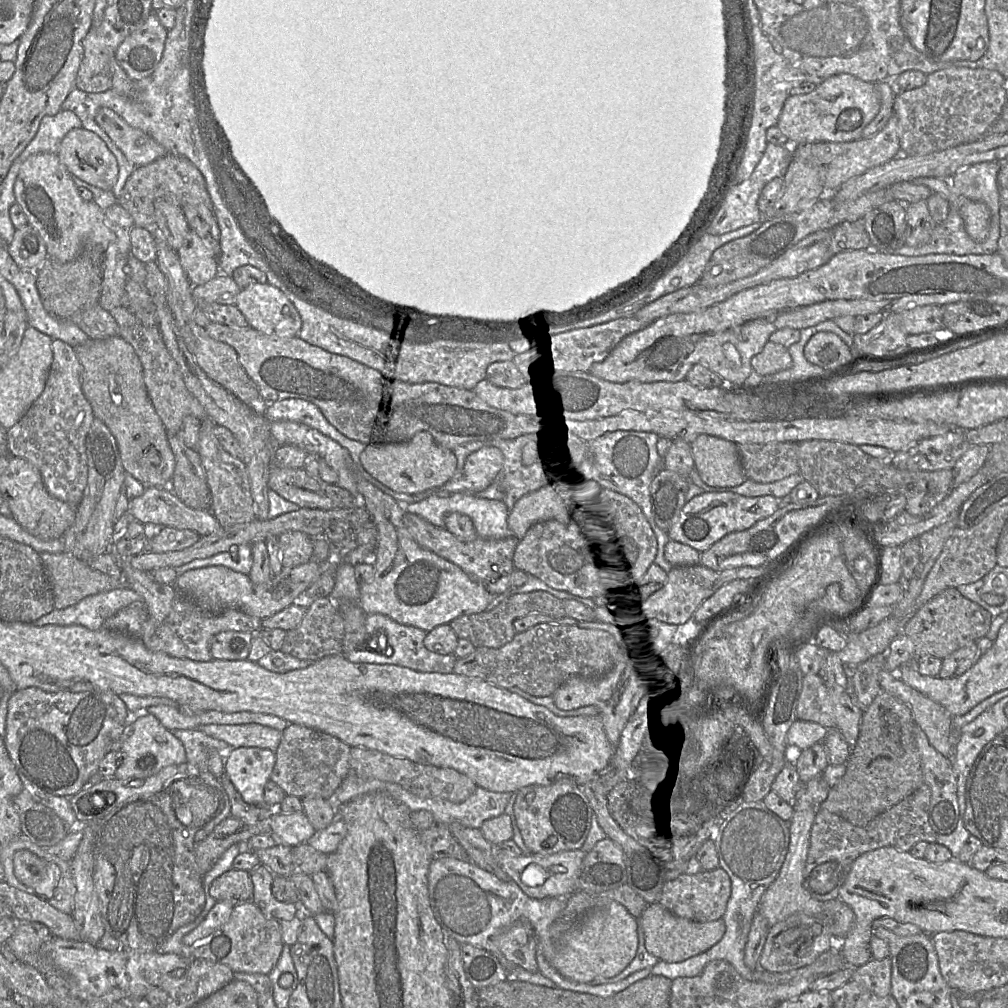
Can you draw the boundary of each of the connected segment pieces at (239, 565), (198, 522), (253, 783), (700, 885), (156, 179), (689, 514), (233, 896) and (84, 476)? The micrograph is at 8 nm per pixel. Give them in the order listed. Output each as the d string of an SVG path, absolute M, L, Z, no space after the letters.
M241 544L232 546L228 551L221 552L210 557L194 559L186 564L175 568L177 575L188 570L206 566L225 566L236 572L249 575L252 566L252 545Z
M169 487L145 488L141 496L129 500L128 513L143 524L190 529L200 536L223 530L211 510L187 507Z
M238 747L223 757L225 774L243 800L252 805L265 805L264 787L271 778L275 753L258 747Z
M719 866L696 874L683 873L664 880L659 902L676 916L692 921L709 922L722 918L731 893L731 880Z
M166 154L154 162L136 167L127 179L117 203L133 218L135 226L155 228L154 201L156 198L173 198L180 206L204 204L211 208L211 200L204 177L187 158L177 154Z
M731 492L702 493L695 496L683 506L679 519L667 531L670 540L688 545L699 552L707 551L714 543L729 533L747 530L758 521L773 515L779 509L779 500L774 496L745 497Z
M231 868L213 880L209 892L217 901L230 901L233 904L252 901L250 872Z
M52 340L53 362L45 389L22 419L7 430L11 456L28 460L40 472L48 493L78 507L88 480L85 440L95 419L82 389L83 367L69 344Z

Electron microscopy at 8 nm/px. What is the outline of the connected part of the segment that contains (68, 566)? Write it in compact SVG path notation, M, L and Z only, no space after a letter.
M40 553L42 563L51 582L54 593L54 607L64 609L84 598L102 592L126 587L124 576L114 577L92 569L88 563L68 553Z

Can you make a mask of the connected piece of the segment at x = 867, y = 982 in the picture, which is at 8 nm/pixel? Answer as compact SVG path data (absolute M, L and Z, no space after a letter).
M890 957L871 959L866 964L856 968L852 980L859 982L879 997L891 994L892 963Z

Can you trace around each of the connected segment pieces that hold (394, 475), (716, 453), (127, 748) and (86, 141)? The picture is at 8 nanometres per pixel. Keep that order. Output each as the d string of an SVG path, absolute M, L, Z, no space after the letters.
M419 432L407 444L372 443L360 454L362 465L380 482L396 492L416 494L441 487L457 471L453 451L439 445L428 432Z
M701 434L690 446L694 468L707 485L731 488L747 480L736 443Z
M142 711L126 724L118 742L118 749L121 752L121 762L114 776L122 780L151 776L167 766L187 762L182 742L148 711Z
M71 129L62 139L58 156L68 172L89 185L111 191L118 177L113 153L94 132Z

